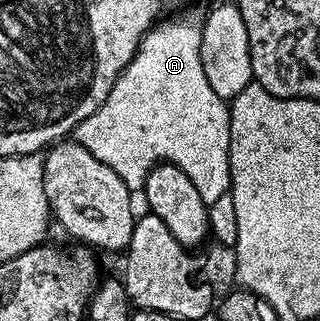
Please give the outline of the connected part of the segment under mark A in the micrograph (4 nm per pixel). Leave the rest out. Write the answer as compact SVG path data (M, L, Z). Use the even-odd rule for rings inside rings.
M181 20L178 24L165 24L154 27L141 40L137 53L128 68L124 68L111 86L111 94L75 129L75 139L83 145L103 166L111 166L119 178L137 194L144 189L147 174L157 164L174 164L191 178L199 198L210 206L216 206L221 199L230 195L231 162L229 161L229 104L221 100L211 90L206 75L203 74L203 63L200 58L202 21Z

